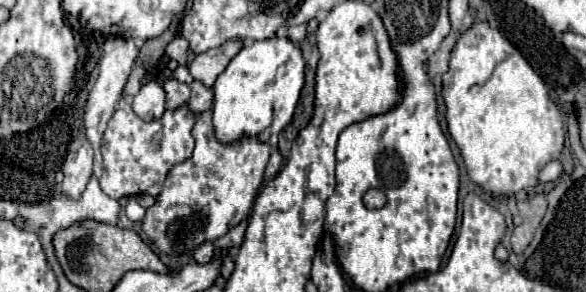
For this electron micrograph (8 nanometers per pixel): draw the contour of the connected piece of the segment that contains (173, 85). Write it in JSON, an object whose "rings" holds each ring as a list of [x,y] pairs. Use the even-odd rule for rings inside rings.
{"rings":[[[175,78],[167,80],[167,82],[165,82],[165,86],[163,86],[163,90],[165,90],[165,94],[167,94],[165,106],[167,106],[169,110],[171,110],[171,108],[179,108],[181,104],[185,104],[185,102],[187,102],[187,98],[189,98],[189,92],[191,92],[187,84],[177,82]]]}

